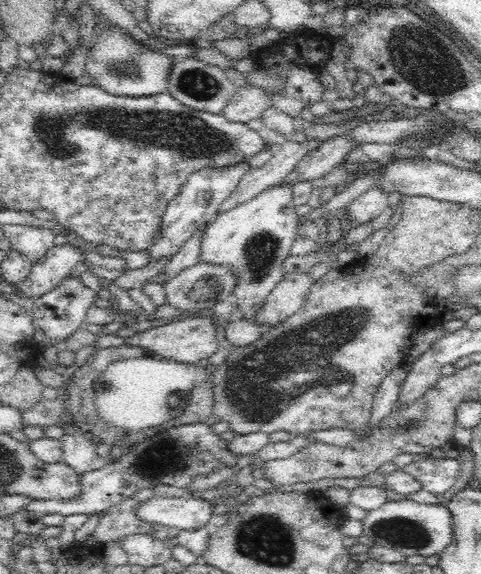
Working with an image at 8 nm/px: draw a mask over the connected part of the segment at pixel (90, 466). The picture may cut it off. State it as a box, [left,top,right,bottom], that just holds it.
[60,426,107,475]

